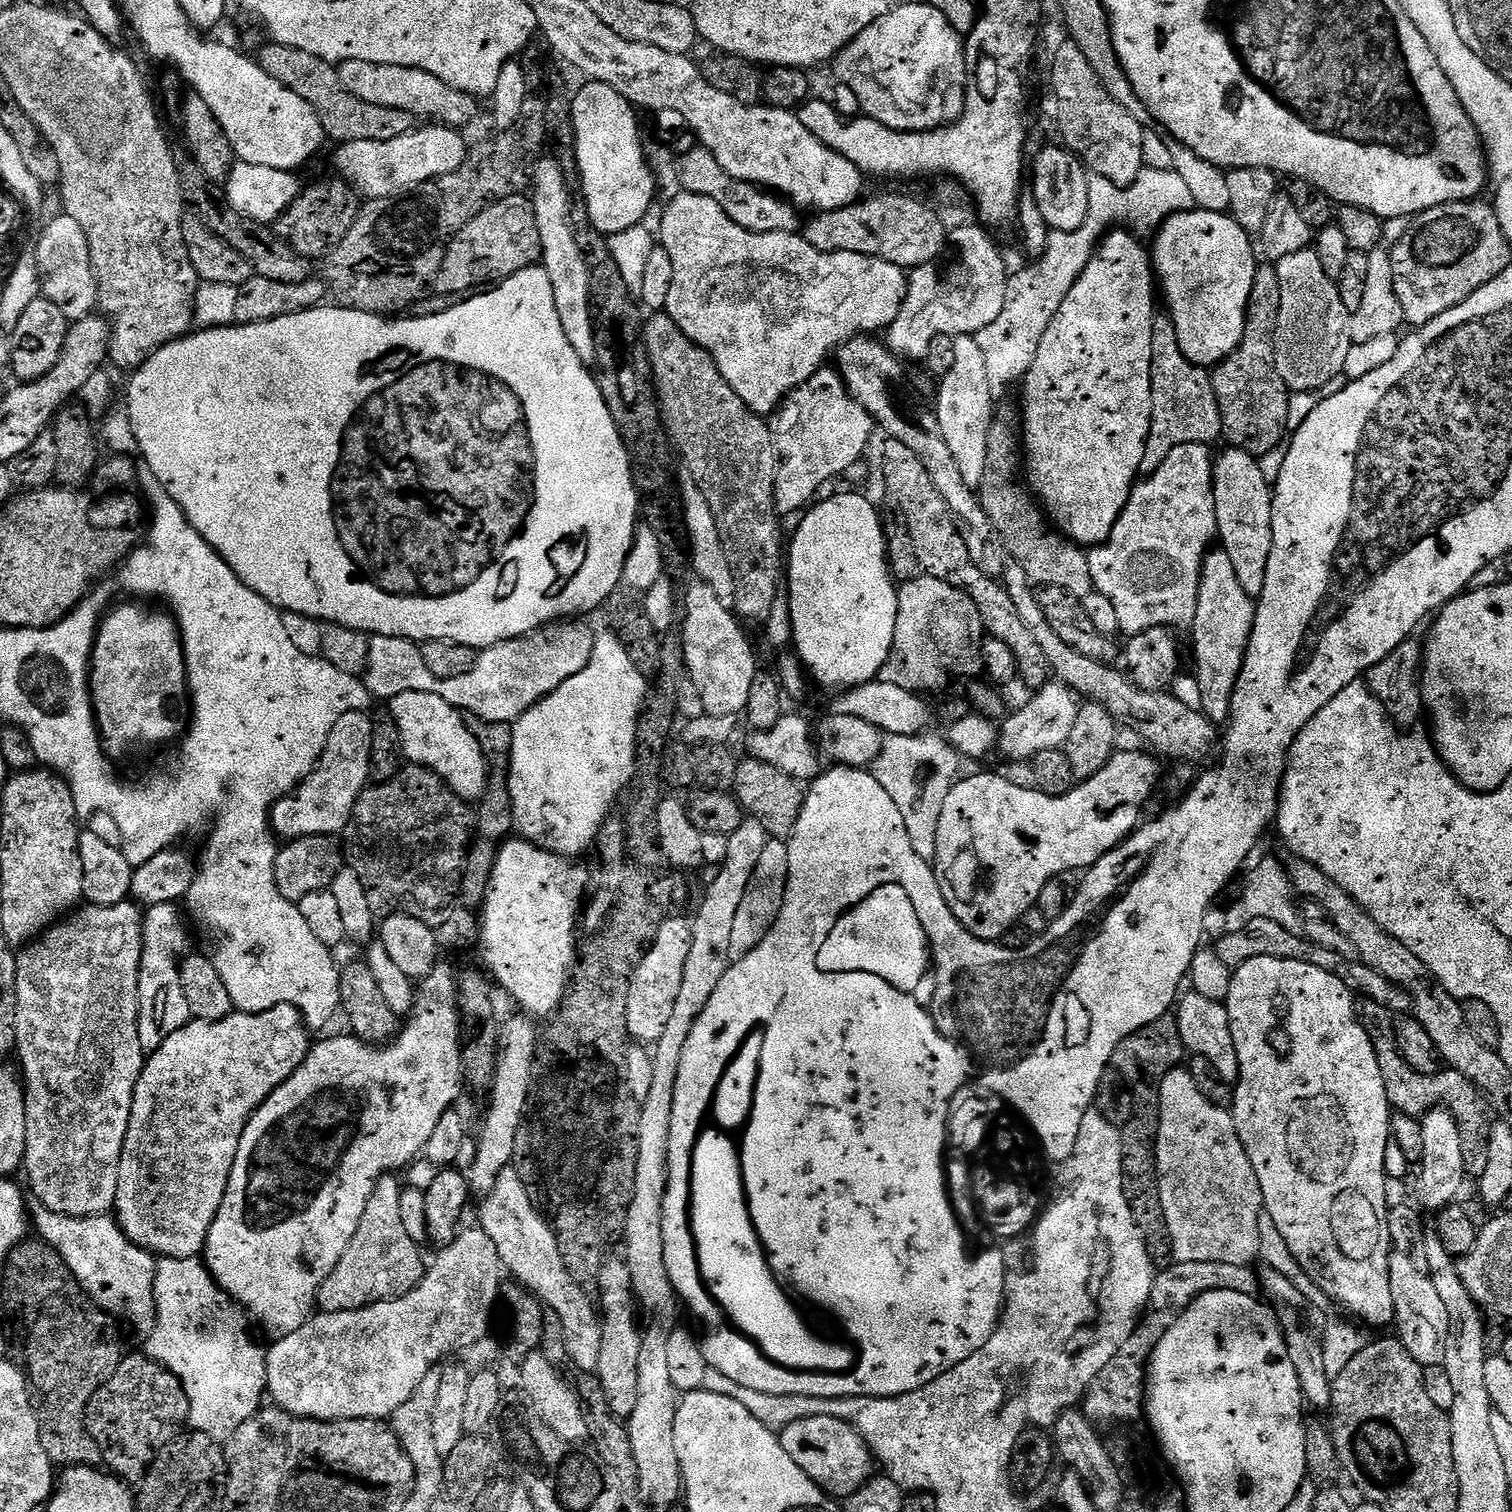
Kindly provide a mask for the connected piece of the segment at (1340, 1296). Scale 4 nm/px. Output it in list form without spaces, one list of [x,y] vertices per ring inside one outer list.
[[[1250,958],[1242,967],[1235,969],[1230,982],[1230,990],[1226,999],[1232,1041],[1236,1046],[1240,1074],[1234,1084],[1230,1111],[1232,1121],[1238,1130],[1238,1138],[1242,1138],[1242,1146],[1254,1166],[1254,1174],[1258,1174],[1258,1186],[1262,1186],[1264,1211],[1274,1218],[1279,1233],[1286,1240],[1291,1254],[1297,1259],[1298,1266],[1316,1283],[1321,1293],[1332,1300],[1337,1300],[1344,1308],[1349,1308],[1357,1321],[1365,1320],[1376,1328],[1384,1328],[1396,1318],[1394,1297],[1390,1286],[1390,1258],[1394,1251],[1388,1225],[1388,1187],[1390,1181],[1384,1174],[1386,1146],[1392,1130],[1393,1109],[1388,1103],[1386,1086],[1382,1082],[1382,1070],[1378,1066],[1378,1058],[1374,1054],[1372,1039],[1364,1029],[1358,1015],[1357,997],[1351,988],[1333,974],[1322,970],[1316,964],[1307,964],[1297,960],[1282,958]]]

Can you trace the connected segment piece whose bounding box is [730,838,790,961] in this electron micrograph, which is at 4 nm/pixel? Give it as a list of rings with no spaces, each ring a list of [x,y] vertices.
[[[769,839],[766,850],[762,850],[762,858],[758,866],[754,866],[754,874],[750,877],[750,886],[746,886],[746,894],[742,903],[738,905],[738,915],[734,918],[734,926],[730,937],[730,958],[741,960],[754,946],[770,934],[778,914],[782,910],[782,902],[786,898],[786,886],[790,874],[790,862],[788,861],[788,846],[783,839]]]

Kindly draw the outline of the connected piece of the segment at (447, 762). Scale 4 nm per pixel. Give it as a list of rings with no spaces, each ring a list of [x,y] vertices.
[[[398,694],[390,702],[390,713],[400,731],[403,755],[413,764],[421,764],[438,774],[463,800],[476,802],[488,788],[488,759],[474,734],[464,725],[463,715],[438,694]]]

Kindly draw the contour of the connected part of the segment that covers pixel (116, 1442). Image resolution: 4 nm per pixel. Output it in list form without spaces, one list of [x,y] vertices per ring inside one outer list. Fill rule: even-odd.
[[[129,1351],[118,1370],[90,1398],[88,1429],[102,1450],[103,1467],[129,1486],[139,1485],[154,1458],[185,1431],[190,1402],[182,1382],[166,1366],[143,1351]]]

